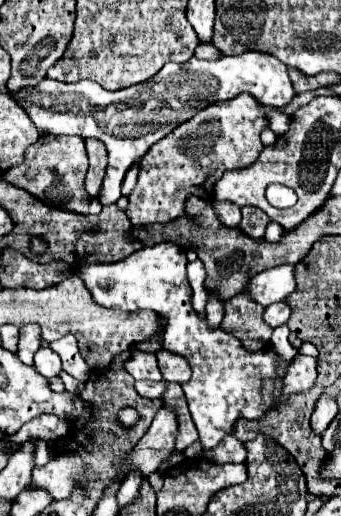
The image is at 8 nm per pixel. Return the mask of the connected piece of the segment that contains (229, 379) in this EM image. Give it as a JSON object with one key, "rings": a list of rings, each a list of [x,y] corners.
{"rings":[[[163,242],[163,244],[155,244],[155,246],[145,246],[145,248],[137,250],[135,254],[131,254],[129,258],[121,260],[121,262],[85,264],[85,266],[81,266],[79,274],[81,274],[81,280],[85,284],[89,284],[89,292],[91,292],[95,302],[99,302],[103,306],[129,310],[129,312],[135,312],[135,310],[141,310],[141,308],[151,308],[151,310],[159,312],[163,318],[169,320],[169,324],[165,328],[165,336],[163,336],[163,348],[169,350],[169,352],[181,354],[191,364],[193,374],[191,374],[191,380],[183,384],[183,392],[185,392],[185,398],[187,398],[187,404],[189,404],[191,418],[197,426],[199,440],[201,440],[205,450],[211,450],[221,442],[221,438],[225,434],[231,434],[235,430],[235,422],[239,418],[257,420],[269,408],[273,408],[273,394],[271,392],[273,392],[273,382],[277,378],[277,356],[269,348],[265,348],[261,352],[255,352],[255,354],[249,354],[233,334],[229,336],[221,328],[209,330],[207,320],[201,320],[195,314],[195,310],[191,308],[193,290],[187,282],[185,268],[187,268],[185,250],[177,244]]]}

